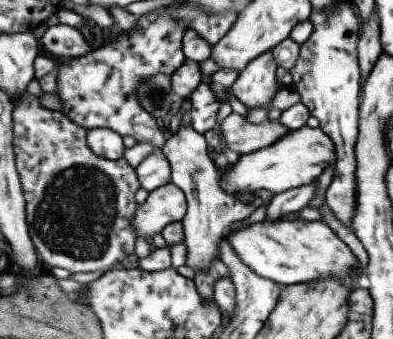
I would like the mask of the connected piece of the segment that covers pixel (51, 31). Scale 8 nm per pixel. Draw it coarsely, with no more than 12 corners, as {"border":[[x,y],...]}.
{"border":[[50,26],[40,46],[52,57],[80,57],[92,48],[76,28]]}

